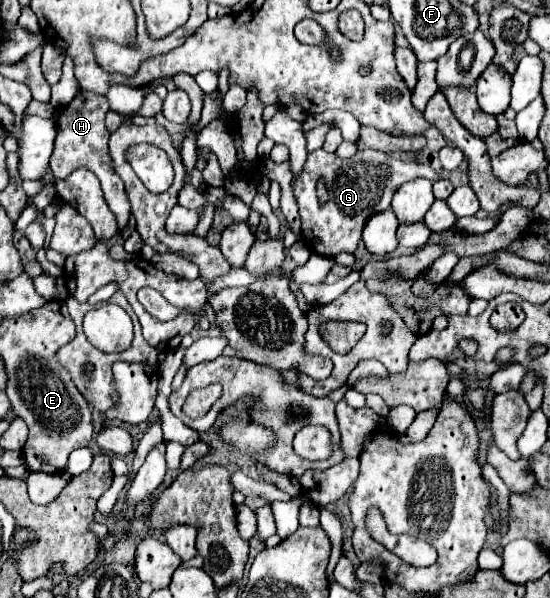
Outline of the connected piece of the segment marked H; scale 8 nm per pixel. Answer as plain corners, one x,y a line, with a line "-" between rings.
80,92
68,106
64,106
58,112
58,120
56,120
58,136
56,136
56,146
50,158
50,168
58,180
66,180
76,168
88,168
90,172
94,172
96,178
100,180
108,208
116,214
118,232
122,232
130,218
130,202
124,192
124,182
116,174
110,152
108,152
110,132
104,126
104,116
108,110
110,110
108,100
94,92

